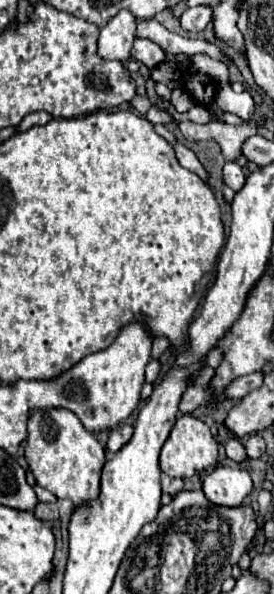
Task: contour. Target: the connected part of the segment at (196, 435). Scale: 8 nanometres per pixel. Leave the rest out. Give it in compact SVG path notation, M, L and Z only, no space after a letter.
M183 415L177 419L175 427L171 429L163 449L161 449L161 471L167 473L169 477L193 477L195 473L205 471L207 467L213 467L217 463L217 453L219 453L219 443L211 435L211 429L197 417L193 415Z

